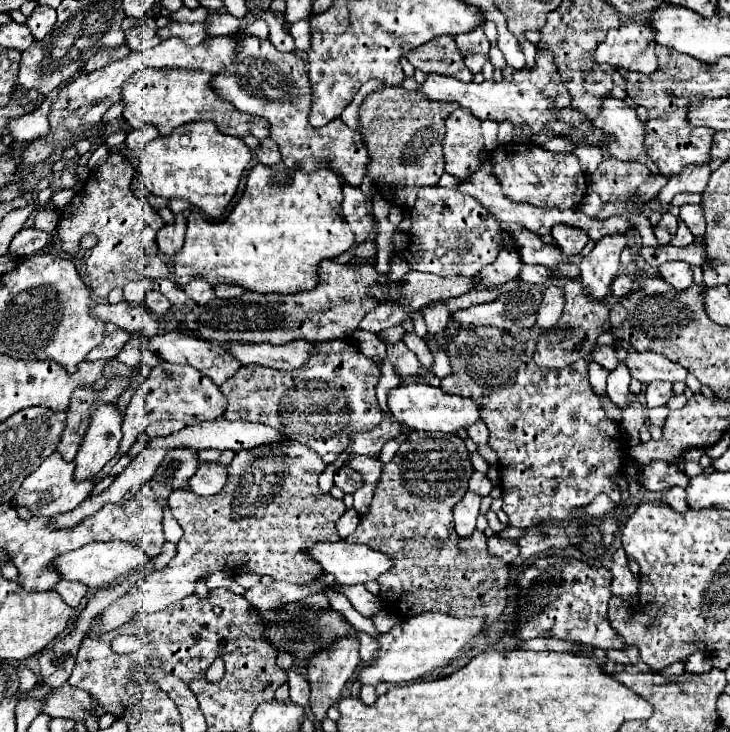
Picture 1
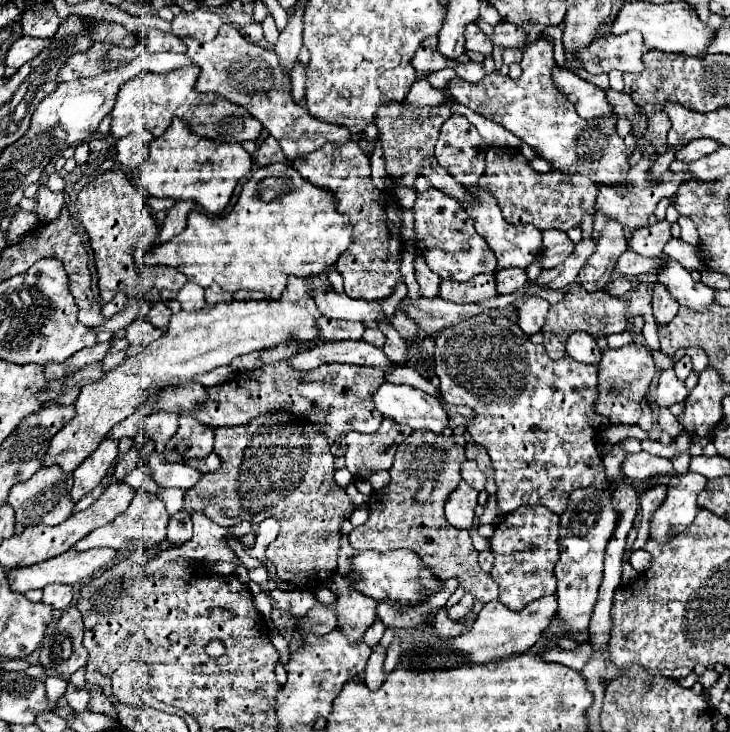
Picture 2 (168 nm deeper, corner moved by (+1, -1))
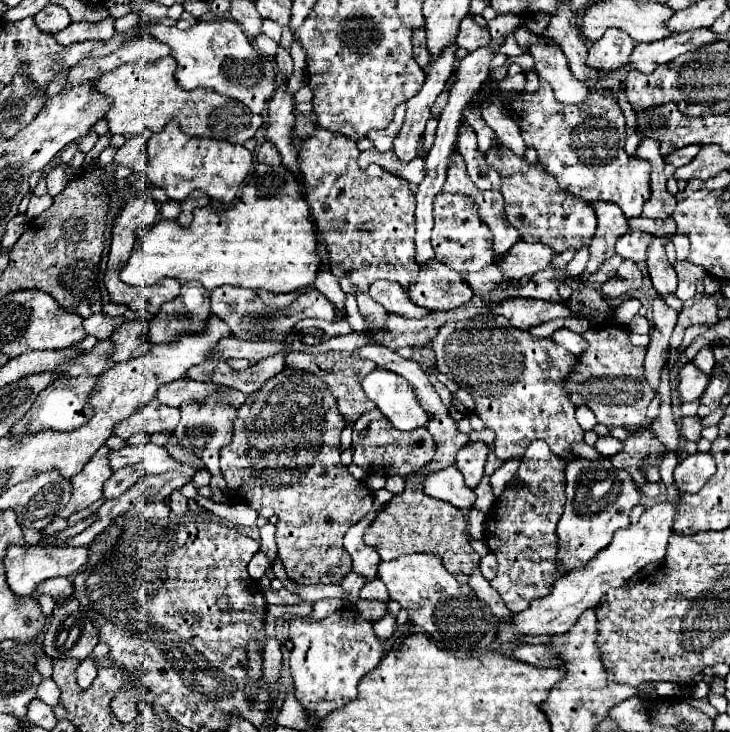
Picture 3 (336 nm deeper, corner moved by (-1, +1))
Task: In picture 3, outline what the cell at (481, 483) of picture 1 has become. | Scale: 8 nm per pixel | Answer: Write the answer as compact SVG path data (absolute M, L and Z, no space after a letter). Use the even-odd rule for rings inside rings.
M467 442L455 456L455 466L463 474L465 484L475 488L483 478L483 466L487 460L487 444L485 442Z

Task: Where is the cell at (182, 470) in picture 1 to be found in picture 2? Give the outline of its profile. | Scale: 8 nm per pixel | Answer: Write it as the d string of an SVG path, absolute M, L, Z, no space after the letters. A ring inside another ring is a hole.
M191 416L179 418L179 430L167 440L165 460L185 462L187 458L205 458L213 450L213 430ZM179 454L179 456L173 456Z

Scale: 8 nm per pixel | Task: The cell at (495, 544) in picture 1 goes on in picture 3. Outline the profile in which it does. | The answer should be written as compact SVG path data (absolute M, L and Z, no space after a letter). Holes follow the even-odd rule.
M487 554L481 558L481 572L485 576L485 580L493 580L495 572L497 572L497 560L493 554Z

